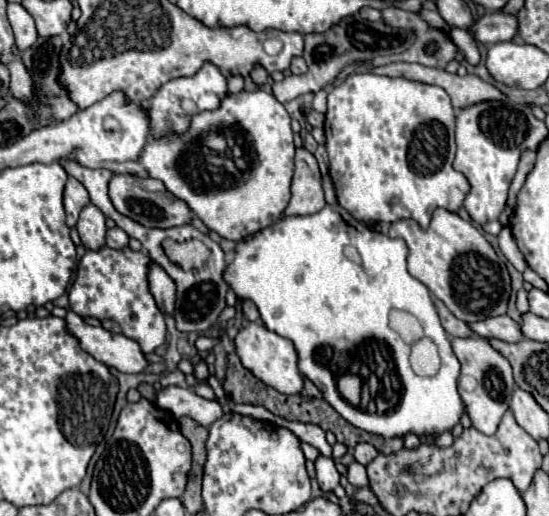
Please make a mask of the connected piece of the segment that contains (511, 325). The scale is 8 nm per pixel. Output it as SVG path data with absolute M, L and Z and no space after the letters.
M502 315L498 319L484 319L482 323L472 323L470 327L474 333L478 333L482 337L494 337L494 339L500 339L506 343L524 341L524 333L522 333L520 323L516 323L508 315Z

